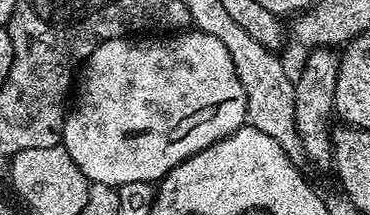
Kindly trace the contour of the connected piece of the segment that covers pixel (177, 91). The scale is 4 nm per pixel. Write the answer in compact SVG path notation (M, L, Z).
M196 29L177 33L172 37L122 37L103 41L103 45L99 45L85 59L79 71L79 78L75 83L75 91L76 95L78 91L77 100L75 100L75 95L68 108L65 124L61 130L61 143L67 149L67 153L71 153L71 161L75 161L75 165L79 165L79 169L86 175L90 183L102 183L108 187L122 187L123 184L131 181L156 184L164 179L165 174L171 169L175 169L195 153L223 141L240 127L246 126L247 123L245 90L235 73L235 63L231 61L227 47L217 37L211 37Z

